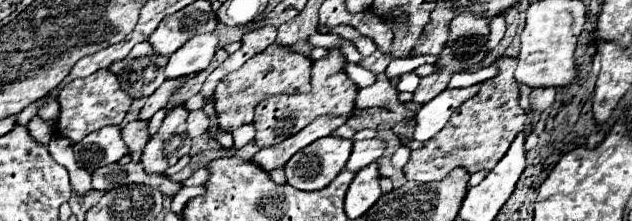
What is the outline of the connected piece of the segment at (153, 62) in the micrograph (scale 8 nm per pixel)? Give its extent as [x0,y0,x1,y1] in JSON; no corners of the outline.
[109,42,167,100]

